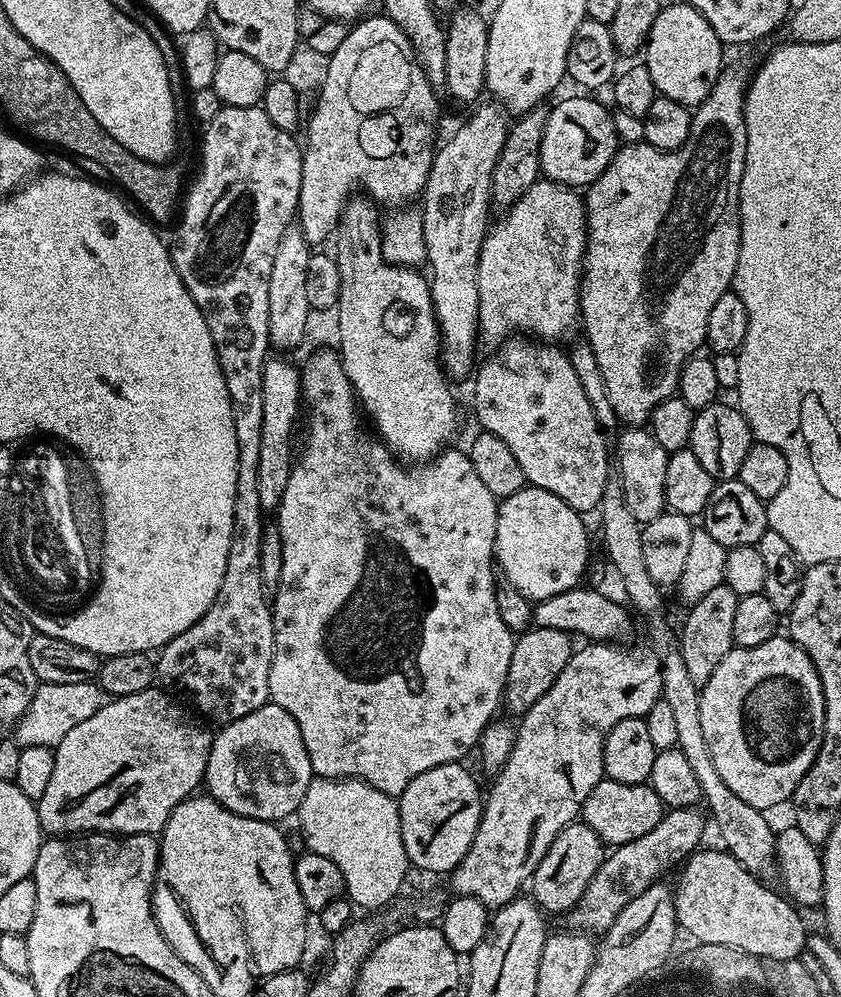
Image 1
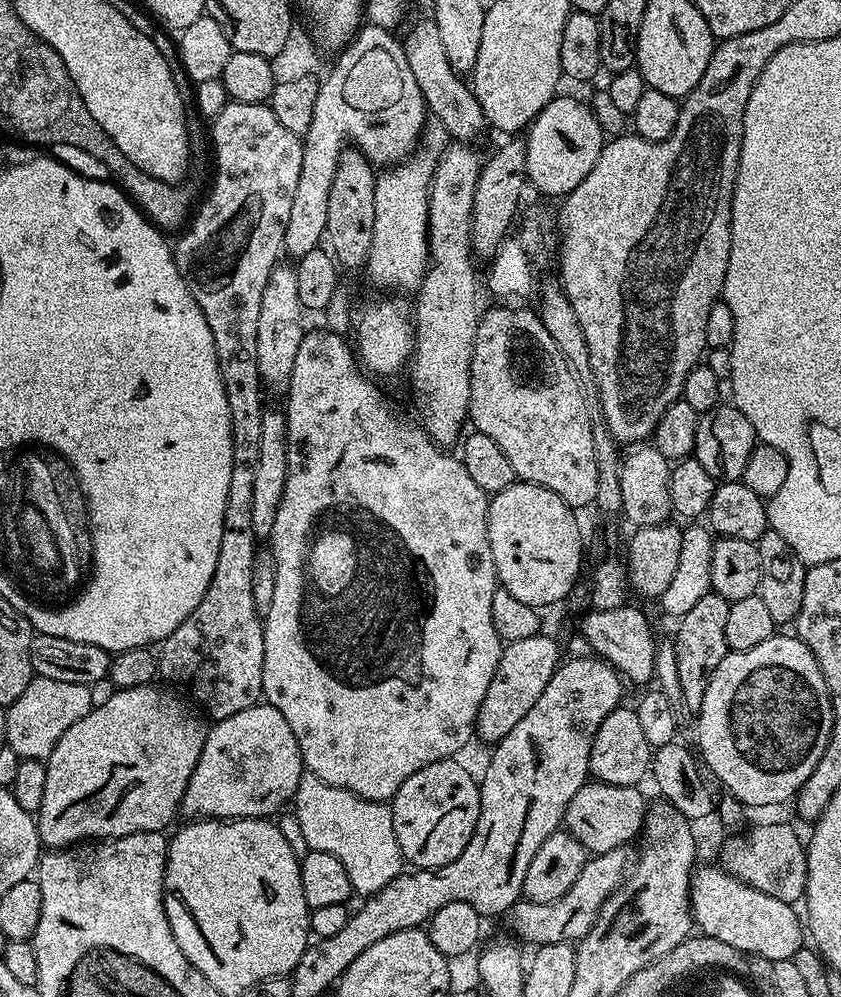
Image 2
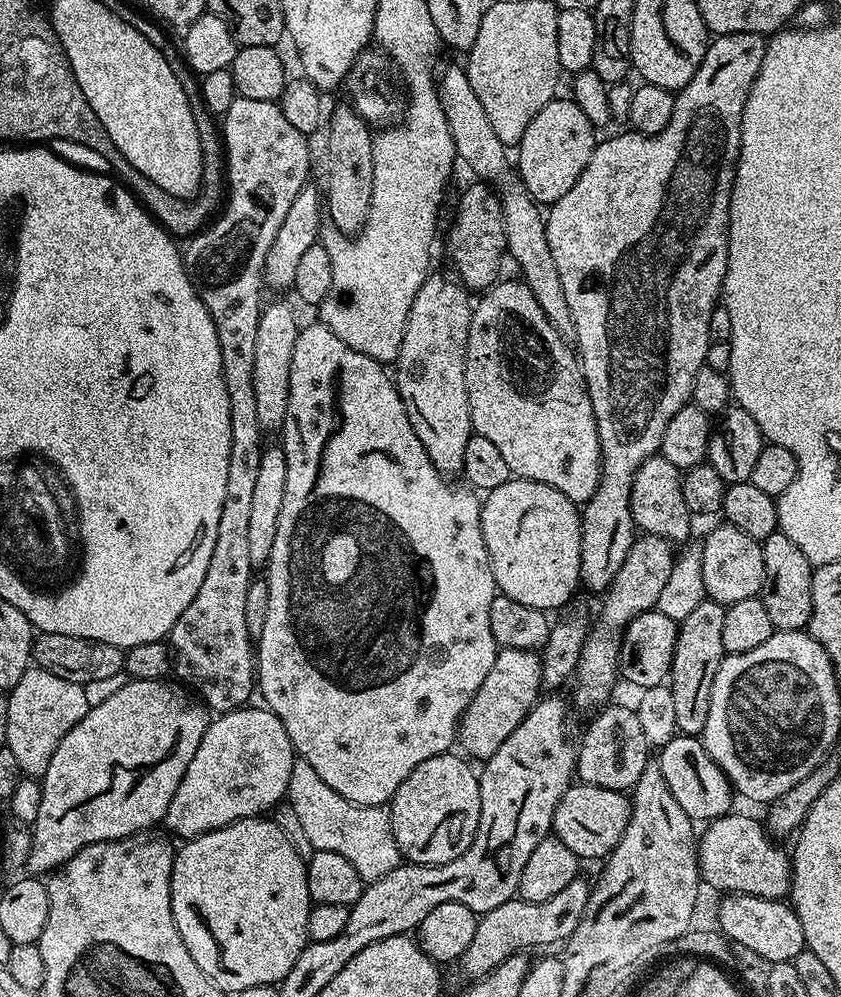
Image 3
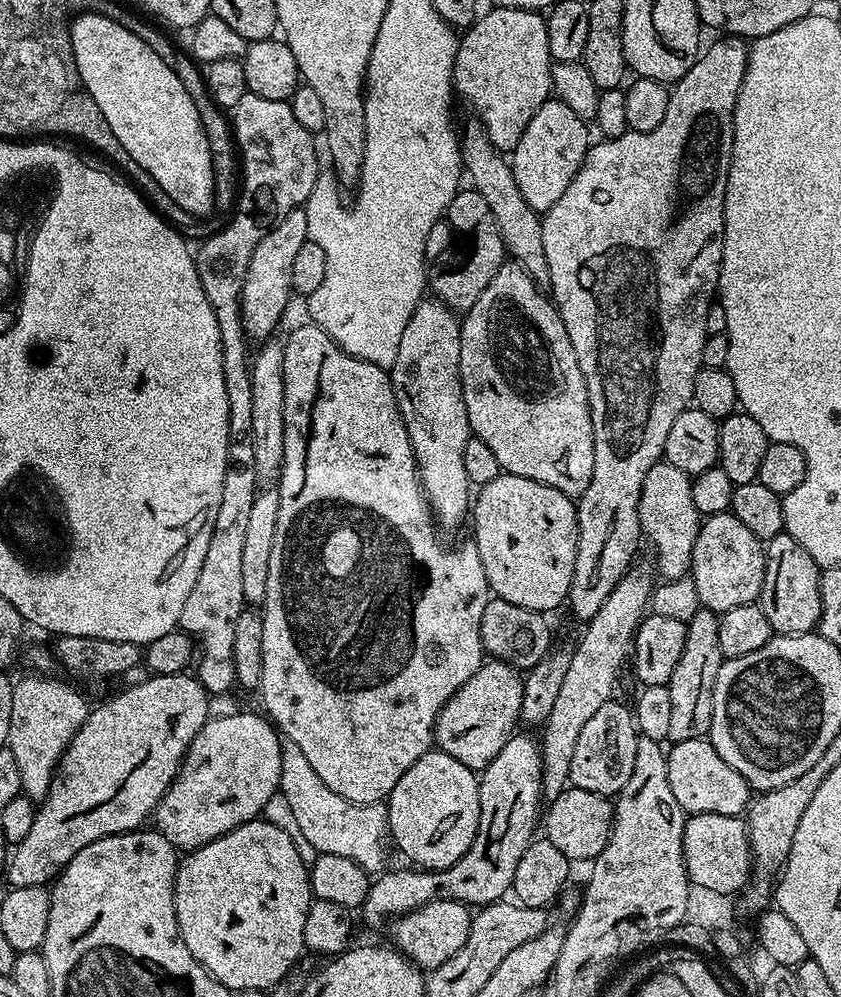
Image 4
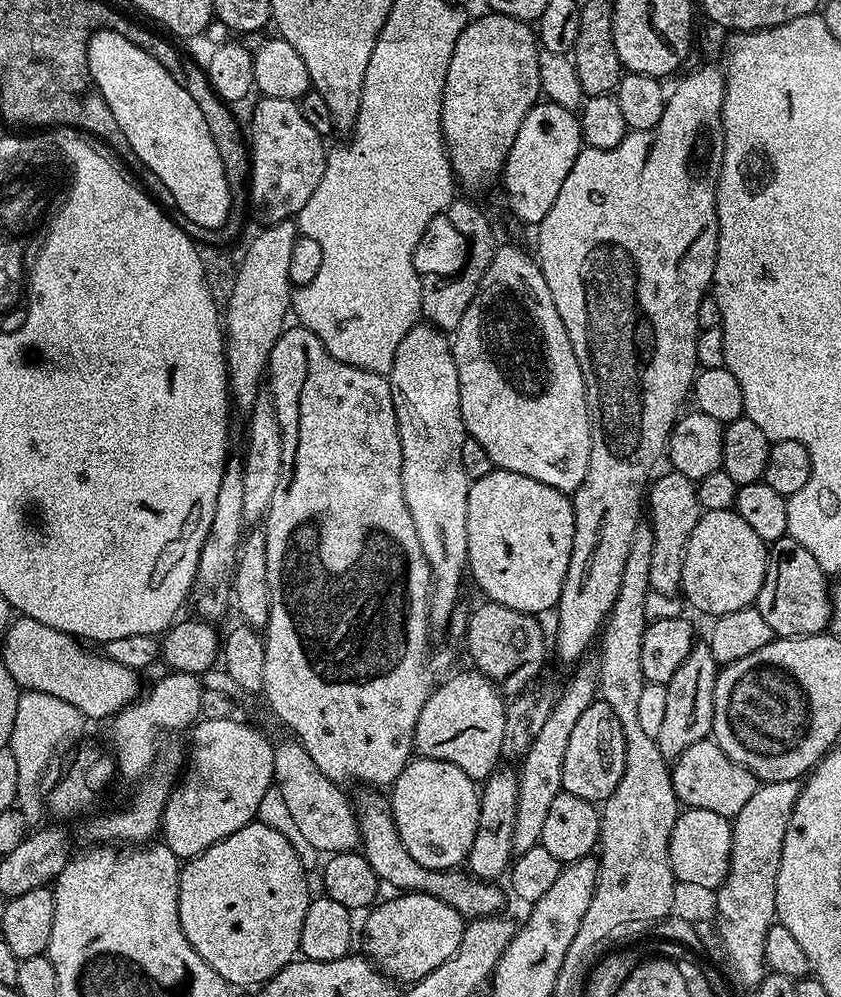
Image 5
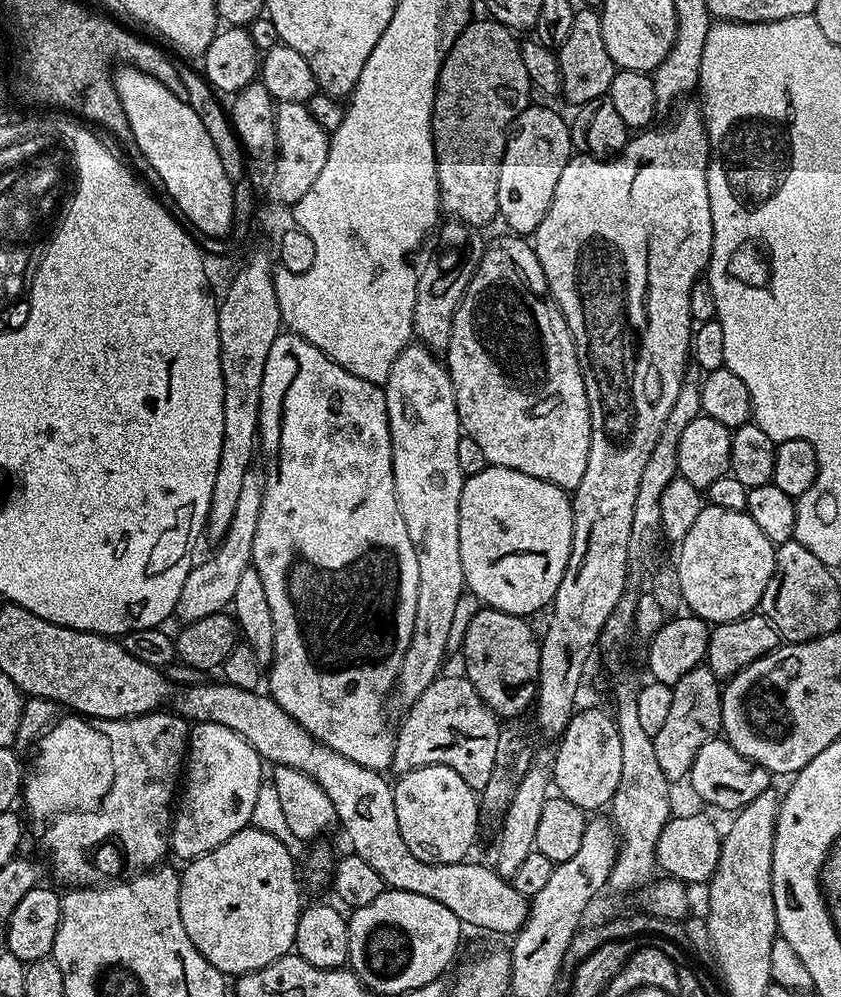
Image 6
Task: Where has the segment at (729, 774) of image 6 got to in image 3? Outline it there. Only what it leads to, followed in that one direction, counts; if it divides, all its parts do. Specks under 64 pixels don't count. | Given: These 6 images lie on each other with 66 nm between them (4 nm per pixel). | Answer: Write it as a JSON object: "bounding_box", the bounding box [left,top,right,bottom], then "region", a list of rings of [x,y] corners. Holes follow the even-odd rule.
{"bounding_box":[658,734,733,822],"region":[[[677,734],[670,742],[666,742],[664,748],[659,749],[658,756],[660,756],[658,763],[662,770],[662,778],[666,778],[666,786],[670,786],[670,794],[674,794],[678,806],[686,810],[691,820],[711,822],[733,811],[732,784],[714,762],[714,758],[710,758],[710,754],[697,737]]]}

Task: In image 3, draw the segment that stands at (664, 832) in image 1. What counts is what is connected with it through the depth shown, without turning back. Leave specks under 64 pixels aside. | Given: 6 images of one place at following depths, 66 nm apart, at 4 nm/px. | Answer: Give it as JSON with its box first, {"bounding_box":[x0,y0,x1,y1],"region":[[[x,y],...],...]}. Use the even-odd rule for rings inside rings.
{"bounding_box":[462,876,591,978],"region":[[[580,876],[562,894],[554,894],[554,898],[546,898],[546,902],[526,902],[513,898],[502,902],[502,906],[494,906],[494,910],[483,913],[476,921],[474,942],[462,957],[464,972],[468,978],[479,978],[493,972],[504,960],[523,953],[524,948],[540,948],[543,944],[567,942],[574,934],[580,919],[584,917],[586,902],[589,901],[591,885]]]}

